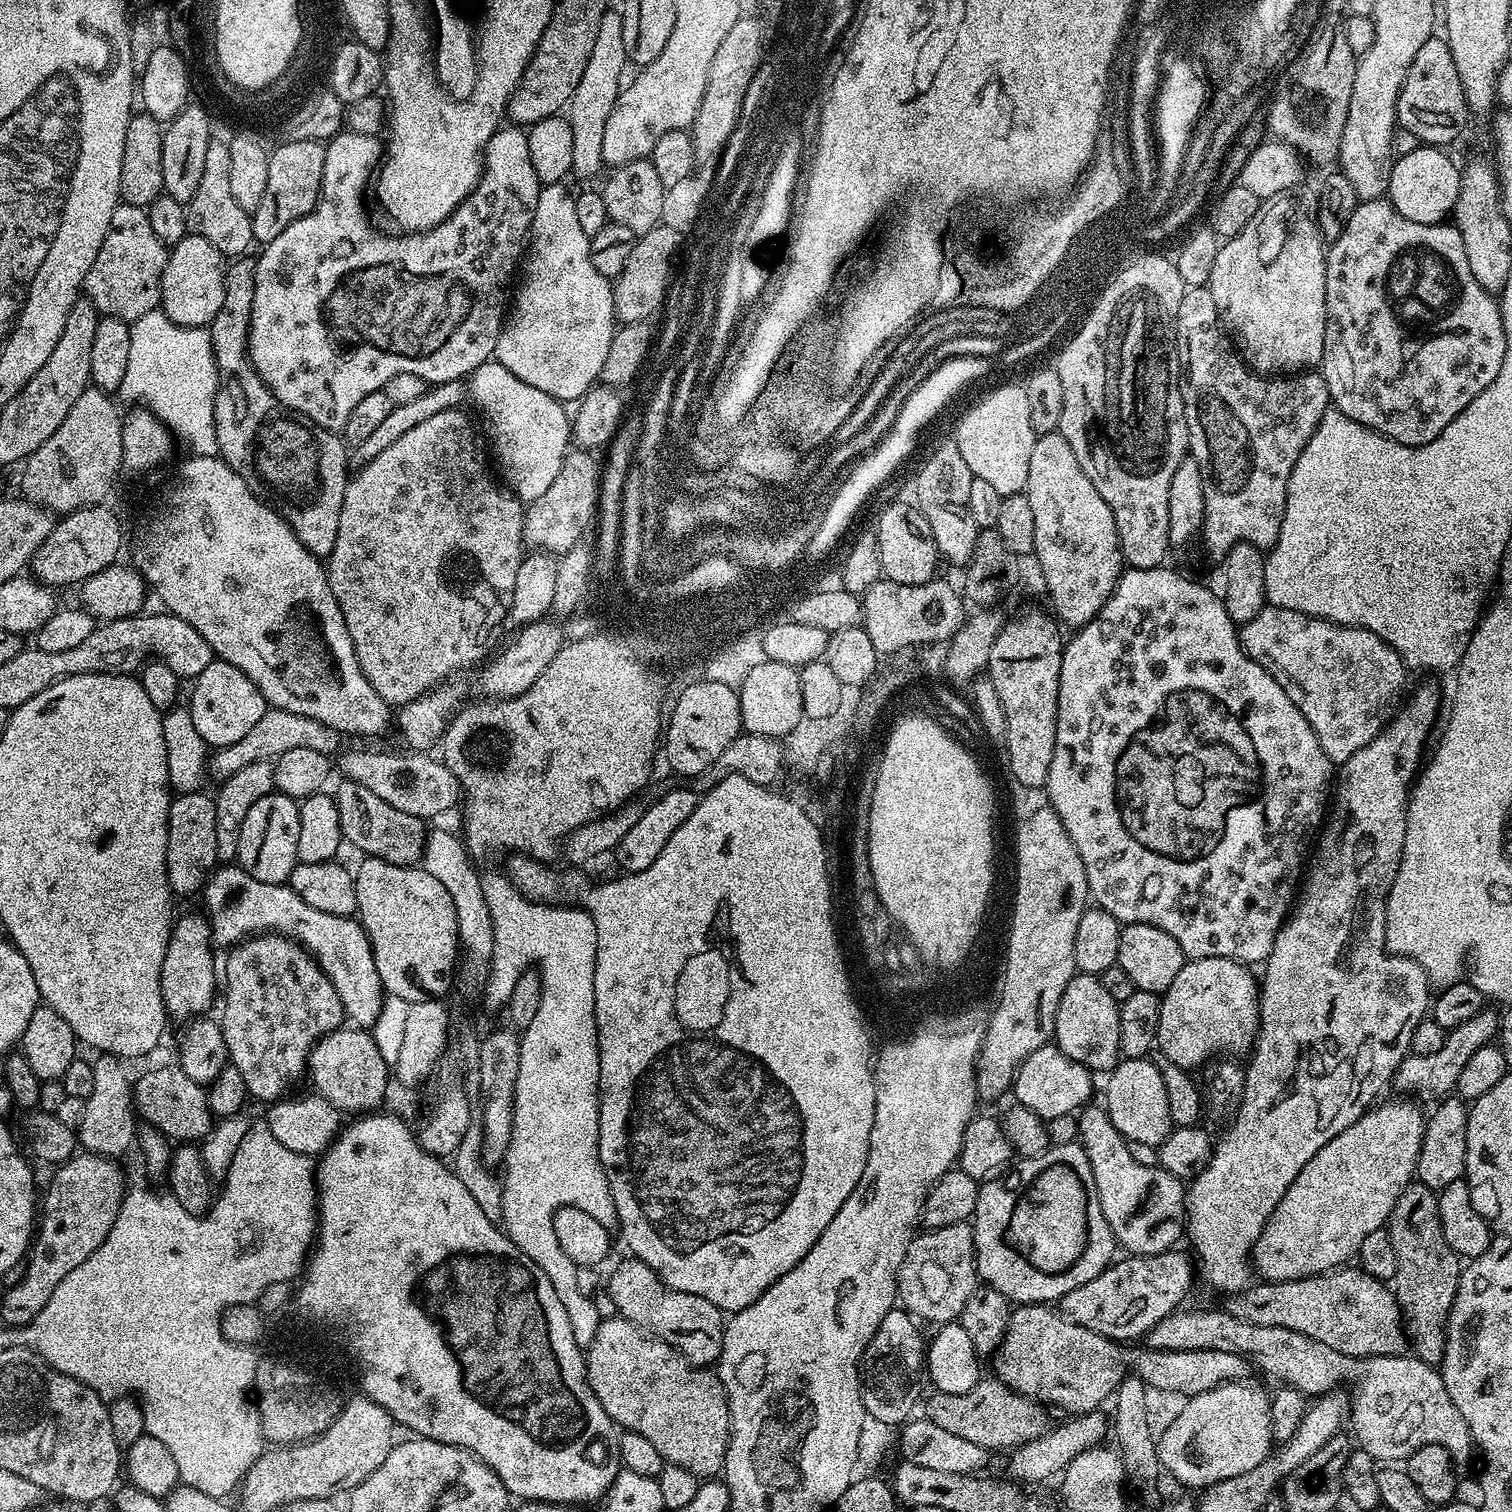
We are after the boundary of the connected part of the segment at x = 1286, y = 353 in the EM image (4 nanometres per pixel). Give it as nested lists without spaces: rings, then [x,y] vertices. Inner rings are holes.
[[[1308,182],[1301,183],[1299,186],[1291,188],[1288,192],[1275,197],[1255,220],[1250,221],[1246,226],[1246,230],[1242,230],[1237,236],[1227,237],[1218,250],[1218,258],[1214,262],[1212,277],[1209,278],[1206,287],[1214,294],[1214,306],[1219,312],[1219,320],[1229,332],[1233,345],[1237,352],[1240,353],[1241,359],[1252,371],[1260,375],[1296,374],[1313,369],[1323,361],[1326,315],[1326,241],[1324,235],[1320,232],[1321,199],[1321,193],[1317,189],[1315,192],[1308,185]]]

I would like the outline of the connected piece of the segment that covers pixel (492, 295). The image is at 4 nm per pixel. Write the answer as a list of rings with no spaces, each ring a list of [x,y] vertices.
[[[520,126],[501,127],[499,132],[488,137],[488,145],[482,153],[482,171],[480,181],[474,186],[471,194],[444,219],[437,228],[429,228],[426,232],[410,232],[395,234],[396,236],[383,236],[372,229],[368,221],[368,212],[364,209],[364,191],[369,191],[374,180],[374,173],[382,163],[382,144],[376,136],[367,136],[341,130],[327,141],[322,162],[322,186],[320,187],[320,201],[298,222],[290,222],[274,242],[263,245],[261,256],[256,260],[256,273],[254,274],[254,310],[250,314],[250,330],[248,331],[248,357],[256,372],[264,380],[264,385],[272,391],[290,409],[304,417],[312,424],[333,430],[343,430],[346,418],[354,411],[354,406],[366,398],[366,394],[381,391],[384,384],[393,378],[394,374],[418,374],[419,378],[427,381],[429,385],[450,382],[451,380],[464,380],[472,375],[478,366],[489,363],[496,351],[496,343],[500,337],[500,330],[504,327],[506,319],[506,305],[510,300],[508,283],[518,272],[518,265],[525,255],[532,234],[534,222],[534,206],[538,206],[538,194],[541,190],[538,174],[534,174],[534,166],[530,163],[530,146],[528,134]]]

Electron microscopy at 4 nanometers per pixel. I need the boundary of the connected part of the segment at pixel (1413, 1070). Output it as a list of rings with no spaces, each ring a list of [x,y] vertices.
[[[1491,1007],[1481,1008],[1478,1014],[1474,1014],[1474,1018],[1470,1018],[1470,1022],[1462,1022],[1462,1026],[1451,1029],[1446,1042],[1442,1042],[1442,1050],[1438,1050],[1438,1054],[1422,1054],[1421,1056],[1409,1054],[1405,1056],[1394,1077],[1394,1088],[1396,1084],[1397,1090],[1400,1091],[1397,1093],[1415,1094],[1417,1097],[1447,1097],[1455,1089],[1458,1074],[1462,1074],[1466,1062],[1470,1062],[1470,1054],[1482,1050],[1482,1046],[1491,1044],[1497,1039],[1500,1030],[1500,1016]]]

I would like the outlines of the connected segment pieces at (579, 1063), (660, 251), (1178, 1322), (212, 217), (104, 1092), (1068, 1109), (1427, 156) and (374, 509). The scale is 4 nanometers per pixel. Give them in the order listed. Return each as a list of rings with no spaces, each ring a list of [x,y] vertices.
[[[566,906],[563,912],[548,912],[548,916],[556,916],[556,932],[560,932],[560,936],[556,936],[556,940],[564,940],[564,944],[556,944],[556,948],[560,948],[560,952],[556,952],[556,948],[552,948],[552,952],[548,952],[548,964],[544,964],[542,968],[548,968],[548,992],[541,992],[541,1002],[538,1006],[537,1014],[534,1020],[530,1022],[530,1026],[522,1032],[520,1039],[520,1073],[517,1078],[516,1093],[513,1095],[513,1128],[511,1140],[511,1155],[516,1155],[516,1160],[520,1164],[536,1164],[536,1172],[508,1172],[502,1176],[502,1221],[501,1229],[507,1236],[520,1245],[522,1254],[529,1256],[534,1262],[534,1266],[546,1270],[546,1278],[550,1278],[550,1286],[554,1286],[554,1294],[558,1294],[562,1306],[566,1309],[566,1318],[570,1318],[570,1330],[574,1330],[574,1342],[578,1342],[582,1346],[588,1345],[594,1338],[594,1334],[600,1325],[601,1316],[598,1310],[594,1310],[594,1302],[591,1296],[582,1294],[578,1290],[576,1275],[578,1268],[574,1262],[570,1262],[570,1257],[562,1250],[562,1246],[558,1242],[558,1238],[554,1234],[554,1222],[552,1215],[560,1208],[577,1208],[578,1210],[586,1210],[586,1214],[598,1218],[598,1222],[612,1226],[616,1224],[616,1211],[614,1210],[614,1198],[610,1194],[610,1182],[606,1178],[606,1174],[602,1170],[602,1162],[598,1154],[598,1114],[600,1113],[600,1063],[598,1062],[598,1042],[596,1041],[596,1015],[594,1014],[594,966],[596,965],[596,931],[594,930],[594,922],[587,911],[580,906]]]
[[[663,222],[637,239],[630,259],[626,261],[626,267],[620,276],[615,277],[612,286],[616,319],[621,325],[647,321],[650,318],[648,316],[654,315],[656,311],[659,313],[665,307],[670,281],[674,276],[672,255],[675,254],[680,240],[681,233],[668,228]]]
[[[1210,1308],[1202,1312],[1172,1312],[1162,1322],[1151,1328],[1146,1337],[1147,1347],[1162,1351],[1196,1351],[1220,1350],[1240,1355],[1245,1360],[1256,1364],[1264,1372],[1277,1376],[1280,1382],[1296,1388],[1308,1398],[1319,1398],[1329,1395],[1343,1380],[1356,1380],[1350,1391],[1350,1428],[1356,1431],[1354,1440],[1361,1449],[1372,1455],[1377,1462],[1404,1462],[1414,1450],[1422,1450],[1422,1446],[1442,1446],[1450,1454],[1453,1465],[1461,1466],[1474,1456],[1472,1435],[1468,1429],[1468,1420],[1458,1414],[1458,1406],[1446,1394],[1446,1386],[1442,1382],[1439,1371],[1433,1365],[1422,1361],[1415,1354],[1399,1356],[1370,1356],[1357,1358],[1347,1356],[1338,1350],[1330,1350],[1326,1342],[1318,1342],[1306,1334],[1298,1334],[1298,1330],[1279,1328],[1278,1326],[1258,1326],[1245,1320],[1234,1318],[1227,1310],[1214,1312]]]
[[[213,138],[210,146],[206,146],[206,162],[202,169],[202,179],[198,181],[198,191],[194,193],[194,198],[186,207],[189,233],[206,238],[206,242],[218,246],[218,250],[225,258],[239,258],[249,251],[248,247],[253,247],[252,217],[249,212],[242,210],[242,206],[238,206],[234,193],[230,191],[230,150],[223,139]]]
[[[101,1055],[92,1065],[94,1070],[94,1090],[90,1098],[83,1101],[84,1113],[78,1125],[78,1144],[85,1152],[96,1156],[120,1158],[120,1155],[133,1147],[138,1135],[138,1117],[132,1103],[132,1084],[128,1072],[115,1056]]]
[[[1049,1042],[1034,1050],[1020,1063],[1014,1081],[1015,1103],[1034,1110],[1045,1122],[1053,1122],[1059,1116],[1079,1113],[1089,1103],[1092,1096],[1093,1073],[1085,1064],[1074,1062],[1055,1043]]]
[[[1421,146],[1395,157],[1386,196],[1402,218],[1423,224],[1443,224],[1453,215],[1460,193],[1461,169],[1444,152],[1447,151],[1440,146]]]
[[[451,408],[442,414],[434,414],[434,418],[414,426],[414,430],[406,430],[402,438],[395,440],[391,446],[386,446],[386,450],[382,450],[378,458],[363,465],[357,472],[360,473],[357,476],[355,473],[349,479],[344,491],[342,514],[338,518],[338,538],[334,538],[332,553],[326,558],[328,585],[342,610],[342,618],[346,618],[346,630],[350,630],[350,638],[354,642],[362,674],[366,674],[370,686],[374,686],[374,690],[382,694],[388,705],[399,706],[426,695],[437,684],[444,683],[453,674],[460,674],[463,668],[470,667],[480,659],[483,661],[489,655],[488,643],[491,642],[496,627],[504,619],[506,621],[509,619],[514,602],[514,581],[518,575],[518,566],[526,555],[524,543],[526,508],[515,494],[491,480],[492,472],[488,469],[483,454],[480,453],[476,432],[472,429],[467,414],[460,408]]]

